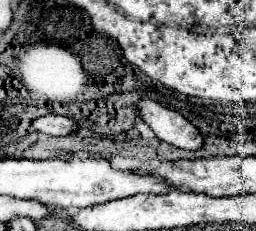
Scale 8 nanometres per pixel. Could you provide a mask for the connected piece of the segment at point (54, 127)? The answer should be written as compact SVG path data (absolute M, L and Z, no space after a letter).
M46 114L46 116L34 118L30 128L36 132L42 132L42 134L48 134L48 136L66 136L66 134L76 130L76 124L66 116Z

